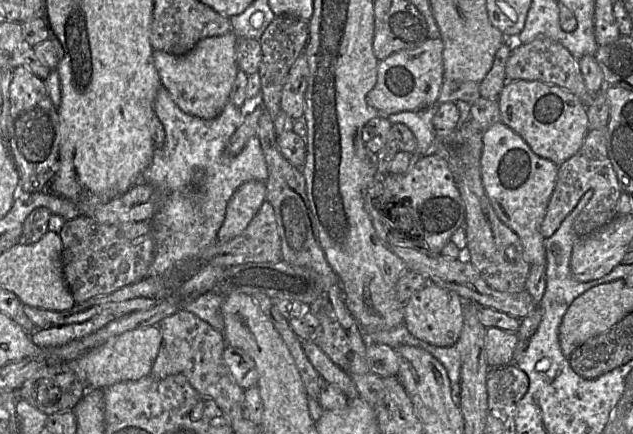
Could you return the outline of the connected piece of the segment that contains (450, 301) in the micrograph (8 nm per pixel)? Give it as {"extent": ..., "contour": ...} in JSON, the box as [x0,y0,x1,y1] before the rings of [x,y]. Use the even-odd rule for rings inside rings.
{"extent":[404,282,465,347],"contour":[[[429,282],[414,293],[404,305],[404,324],[417,339],[439,347],[454,346],[464,322],[465,301],[454,291]]]}

